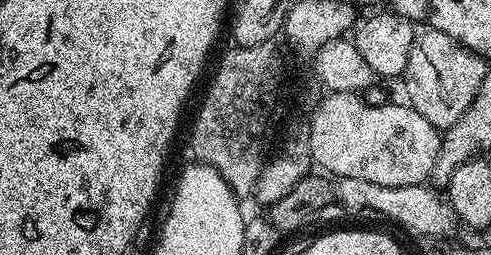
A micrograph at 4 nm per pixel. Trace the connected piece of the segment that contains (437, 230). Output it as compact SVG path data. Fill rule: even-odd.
M340 178L335 184L335 200L338 205L341 203L345 208L370 208L371 211L394 220L399 227L414 232L417 238L452 237L455 213L449 207L448 199L442 193L440 196L432 190L437 191L425 184L384 188L375 182L363 182L363 178Z

